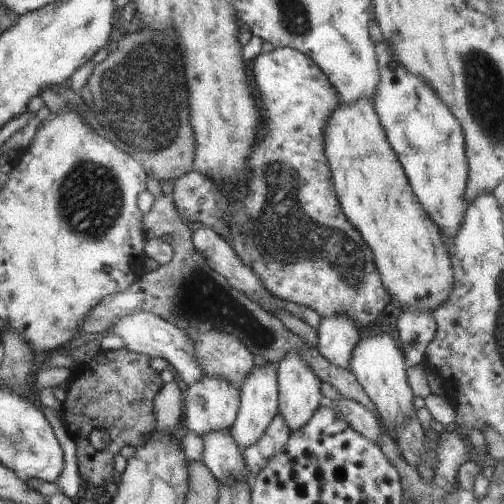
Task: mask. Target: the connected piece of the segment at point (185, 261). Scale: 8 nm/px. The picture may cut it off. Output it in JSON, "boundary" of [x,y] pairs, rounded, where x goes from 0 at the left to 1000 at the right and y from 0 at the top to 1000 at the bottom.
{"boundary":[[[323,383],[310,389],[302,417],[282,429],[282,450],[288,474],[337,464],[341,516],[329,528],[315,528],[302,540],[286,542],[250,575],[206,591],[167,631],[167,639],[159,647],[163,663],[173,659],[202,663],[202,659],[220,657],[238,631],[266,623],[266,619],[290,619],[290,623],[317,627],[321,635],[329,635],[365,657],[373,651],[385,651],[397,659],[440,655],[440,659],[468,667],[480,683],[492,688],[502,706],[520,706],[542,724],[550,724],[571,698],[591,698],[639,758],[663,766],[677,786],[706,794],[734,817],[746,819],[746,806],[726,786],[726,778],[720,778],[718,766],[692,730],[683,734],[683,730],[659,726],[627,688],[621,690],[607,683],[595,667],[575,657],[536,617],[526,617],[514,601],[488,591],[480,579],[462,575],[444,548],[413,528],[413,520],[405,516],[405,508],[389,496],[389,488],[381,480],[381,448],[361,437],[361,429],[353,425],[353,417],[345,409],[345,395]]]}

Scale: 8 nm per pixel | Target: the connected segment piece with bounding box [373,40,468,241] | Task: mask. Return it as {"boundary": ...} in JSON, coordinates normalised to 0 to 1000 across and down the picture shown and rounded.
{"boundary":[[[758,79],[746,87],[744,103],[754,163],[746,171],[740,208],[756,254],[841,421],[869,448],[873,464],[899,478],[917,448],[929,407],[923,399],[929,319],[917,250],[837,155],[806,143],[788,127],[768,83]]]}

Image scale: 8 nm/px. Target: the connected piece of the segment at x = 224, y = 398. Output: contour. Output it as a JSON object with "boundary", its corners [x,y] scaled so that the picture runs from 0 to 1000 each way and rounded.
{"boundary":[[[405,744],[401,754],[373,768],[363,794],[363,839],[369,849],[393,865],[421,861],[433,853],[456,853],[468,833],[474,812],[476,772],[448,750]]]}

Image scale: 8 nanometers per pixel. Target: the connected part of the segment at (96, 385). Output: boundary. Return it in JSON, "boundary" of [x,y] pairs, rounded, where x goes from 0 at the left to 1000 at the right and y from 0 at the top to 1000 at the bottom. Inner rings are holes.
{"boundary":[[[234,692],[198,696],[183,714],[143,728],[143,758],[135,758],[131,794],[121,798],[121,817],[127,823],[127,845],[135,865],[151,879],[151,909],[157,929],[157,944],[167,956],[179,956],[190,964],[216,960],[230,935],[226,909],[244,885],[286,885],[298,865],[308,857],[308,829],[304,794],[317,778],[325,758],[315,740],[298,726],[300,708],[274,702],[258,694]],[[202,847],[218,865],[220,877],[202,893],[194,893],[179,881],[179,859]]]}

